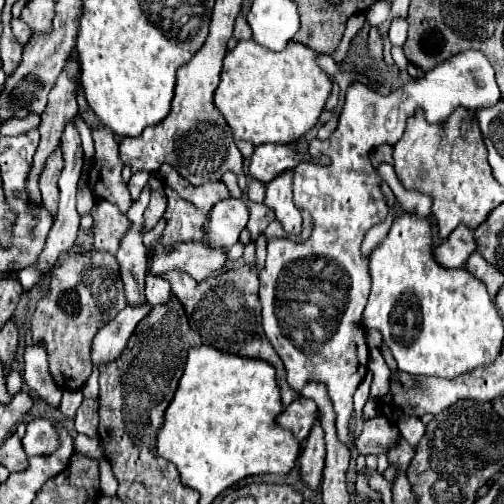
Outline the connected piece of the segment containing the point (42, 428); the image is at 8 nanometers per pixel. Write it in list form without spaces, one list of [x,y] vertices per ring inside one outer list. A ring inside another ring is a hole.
[[[32,419],[26,427],[26,435],[22,439],[24,451],[28,457],[52,453],[58,447],[54,427],[48,419]]]

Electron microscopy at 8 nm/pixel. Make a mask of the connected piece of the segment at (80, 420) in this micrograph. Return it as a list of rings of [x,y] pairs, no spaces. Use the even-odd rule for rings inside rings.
[[[84,399],[76,411],[76,431],[86,433],[90,437],[98,435],[98,399]]]

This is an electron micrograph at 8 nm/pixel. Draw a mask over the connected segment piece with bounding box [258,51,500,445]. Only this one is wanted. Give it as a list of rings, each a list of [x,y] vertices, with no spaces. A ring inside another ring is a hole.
[[[462,51],[454,55],[452,59],[444,61],[442,65],[430,69],[424,79],[416,79],[406,83],[402,89],[392,91],[390,95],[382,95],[376,89],[372,89],[368,83],[354,83],[346,93],[346,103],[342,109],[342,115],[338,119],[336,131],[324,139],[312,139],[310,141],[310,153],[314,157],[326,155],[330,159],[328,165],[320,165],[314,161],[300,163],[294,169],[294,203],[298,209],[308,209],[314,217],[312,235],[302,241],[294,243],[290,239],[268,239],[268,257],[266,265],[260,271],[260,301],[262,301],[262,325],[266,329],[266,337],[274,345],[276,353],[280,355],[284,367],[286,367],[286,379],[290,387],[300,393],[302,387],[314,379],[328,387],[328,395],[336,413],[336,435],[342,443],[348,441],[348,421],[352,415],[352,395],[362,383],[366,371],[368,371],[368,345],[364,339],[362,329],[362,311],[366,307],[372,277],[370,277],[370,255],[362,255],[360,247],[364,241],[364,235],[370,227],[386,221],[388,217],[388,205],[380,191],[380,177],[374,171],[370,163],[370,151],[376,149],[382,143],[394,145],[406,127],[406,119],[416,111],[430,111],[430,123],[440,123],[446,119],[456,107],[464,109],[478,109],[488,107],[498,101],[498,85],[494,81],[494,69],[488,63],[488,59],[482,53],[470,53]],[[302,305],[318,305],[320,317],[312,319],[302,313]]]

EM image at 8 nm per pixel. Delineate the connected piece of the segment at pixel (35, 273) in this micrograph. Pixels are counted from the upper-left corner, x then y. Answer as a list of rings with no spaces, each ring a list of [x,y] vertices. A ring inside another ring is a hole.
[[[28,265],[22,271],[18,271],[18,275],[20,275],[20,281],[26,285],[24,291],[30,291],[36,285],[36,281],[39,281],[41,273],[34,265]]]

